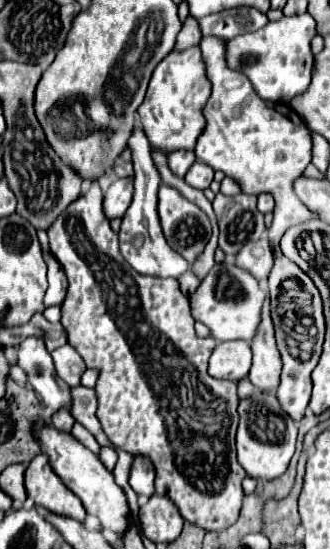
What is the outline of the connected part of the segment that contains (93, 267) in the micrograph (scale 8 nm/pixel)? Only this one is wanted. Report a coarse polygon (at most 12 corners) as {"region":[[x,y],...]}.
{"region":[[91,182],[47,228],[107,438],[227,530],[237,384],[175,278],[127,266]]}

